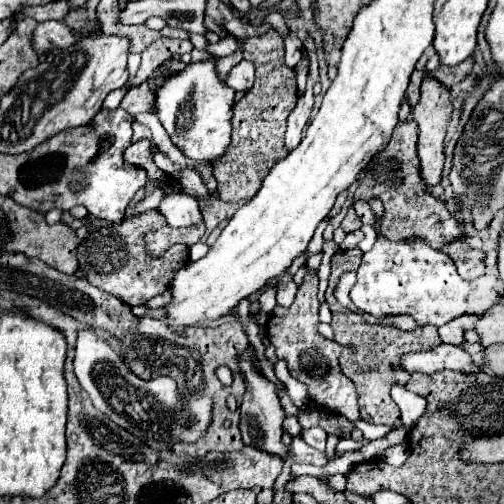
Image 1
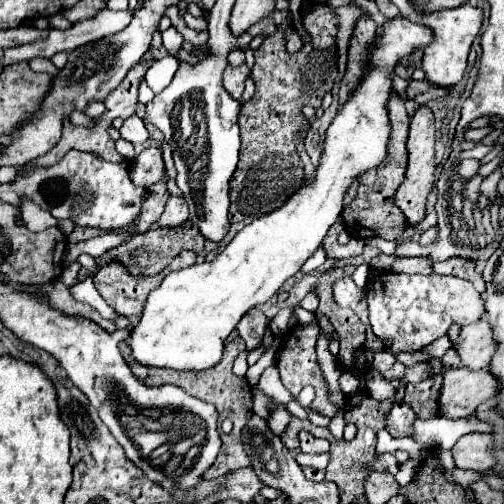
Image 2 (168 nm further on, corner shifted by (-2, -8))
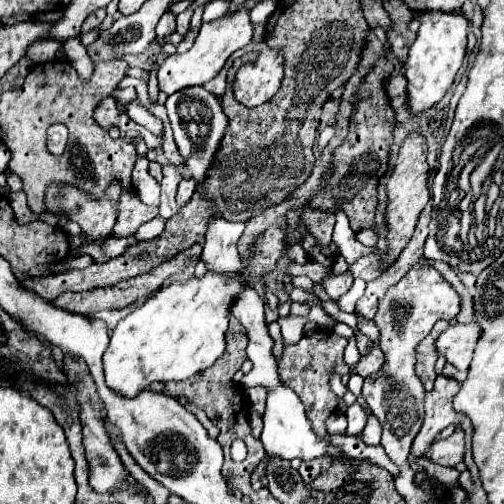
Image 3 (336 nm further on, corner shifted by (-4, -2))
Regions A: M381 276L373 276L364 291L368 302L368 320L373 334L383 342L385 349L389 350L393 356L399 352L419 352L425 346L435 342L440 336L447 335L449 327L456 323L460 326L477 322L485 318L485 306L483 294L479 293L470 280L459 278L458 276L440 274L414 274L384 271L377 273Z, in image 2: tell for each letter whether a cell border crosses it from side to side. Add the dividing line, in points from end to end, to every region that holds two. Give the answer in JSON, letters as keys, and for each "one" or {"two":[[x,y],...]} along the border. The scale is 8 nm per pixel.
{"A":"one"}

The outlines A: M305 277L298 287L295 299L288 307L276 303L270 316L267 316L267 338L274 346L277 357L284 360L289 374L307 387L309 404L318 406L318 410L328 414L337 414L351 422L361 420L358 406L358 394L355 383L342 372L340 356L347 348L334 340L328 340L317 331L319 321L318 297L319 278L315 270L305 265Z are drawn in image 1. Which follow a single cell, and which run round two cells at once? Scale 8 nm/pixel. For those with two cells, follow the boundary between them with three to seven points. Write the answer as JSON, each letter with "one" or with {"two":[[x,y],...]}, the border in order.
{"A":"one"}

